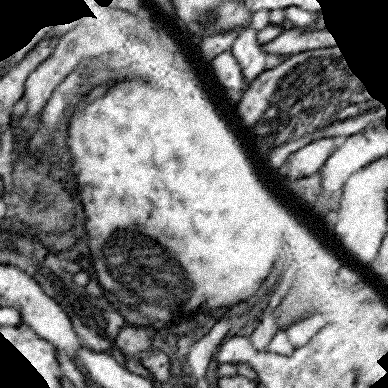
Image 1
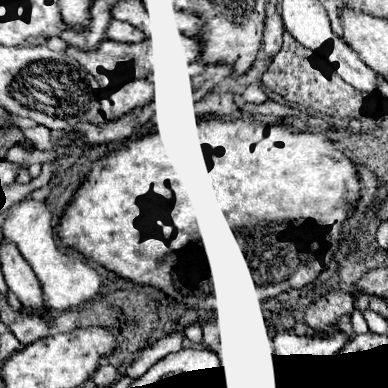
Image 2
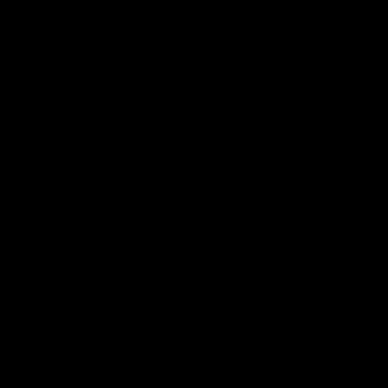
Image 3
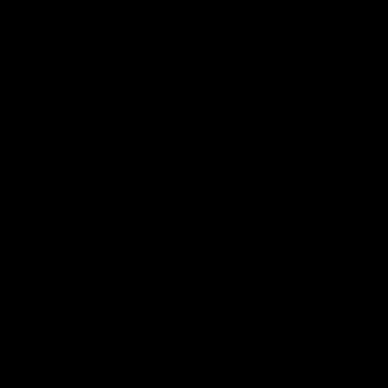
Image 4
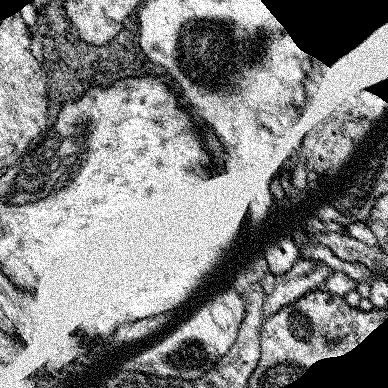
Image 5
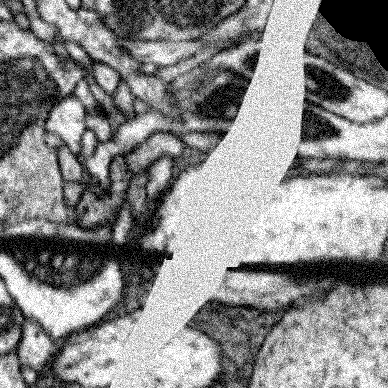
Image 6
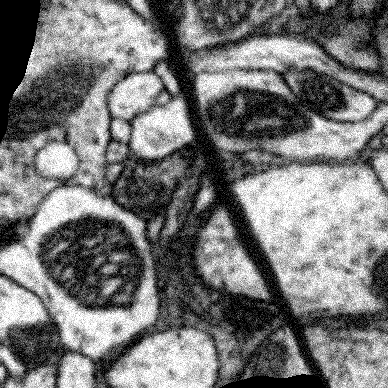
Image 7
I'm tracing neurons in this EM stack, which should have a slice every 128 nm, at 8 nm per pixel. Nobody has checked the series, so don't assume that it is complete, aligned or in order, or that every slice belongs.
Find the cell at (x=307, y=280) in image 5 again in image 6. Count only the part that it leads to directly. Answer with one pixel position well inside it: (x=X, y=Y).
(x=164, y=54)

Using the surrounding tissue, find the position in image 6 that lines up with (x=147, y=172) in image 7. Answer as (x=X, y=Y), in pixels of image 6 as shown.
(x=96, y=198)

